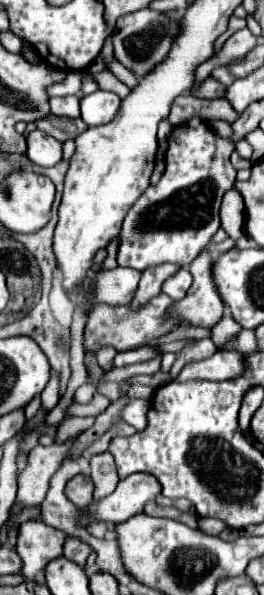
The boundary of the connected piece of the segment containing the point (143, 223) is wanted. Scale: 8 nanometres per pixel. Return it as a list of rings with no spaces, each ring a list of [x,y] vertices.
[[[198,116],[190,118],[188,122],[174,126],[168,136],[168,150],[166,150],[166,170],[156,186],[150,186],[128,210],[122,232],[120,232],[120,248],[118,248],[118,264],[130,266],[136,270],[146,270],[152,264],[180,264],[186,268],[212,240],[216,230],[220,228],[220,202],[222,196],[234,186],[236,170],[230,164],[230,154],[234,152],[234,144],[228,138],[214,134],[208,122],[200,120]]]

